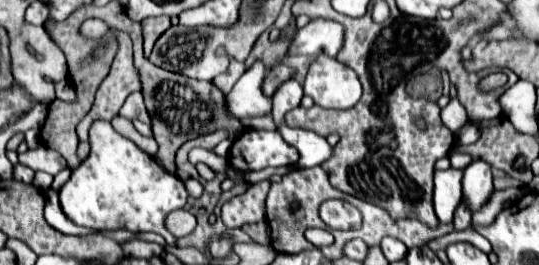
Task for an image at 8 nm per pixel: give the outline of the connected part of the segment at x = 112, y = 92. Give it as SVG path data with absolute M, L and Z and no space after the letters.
M117 33L117 43L119 43L119 53L113 61L111 73L101 83L93 109L77 125L77 135L81 141L89 141L89 129L93 121L111 121L123 107L125 99L131 93L141 91L141 77L133 65L133 53L129 53L131 43L127 41L125 33Z

